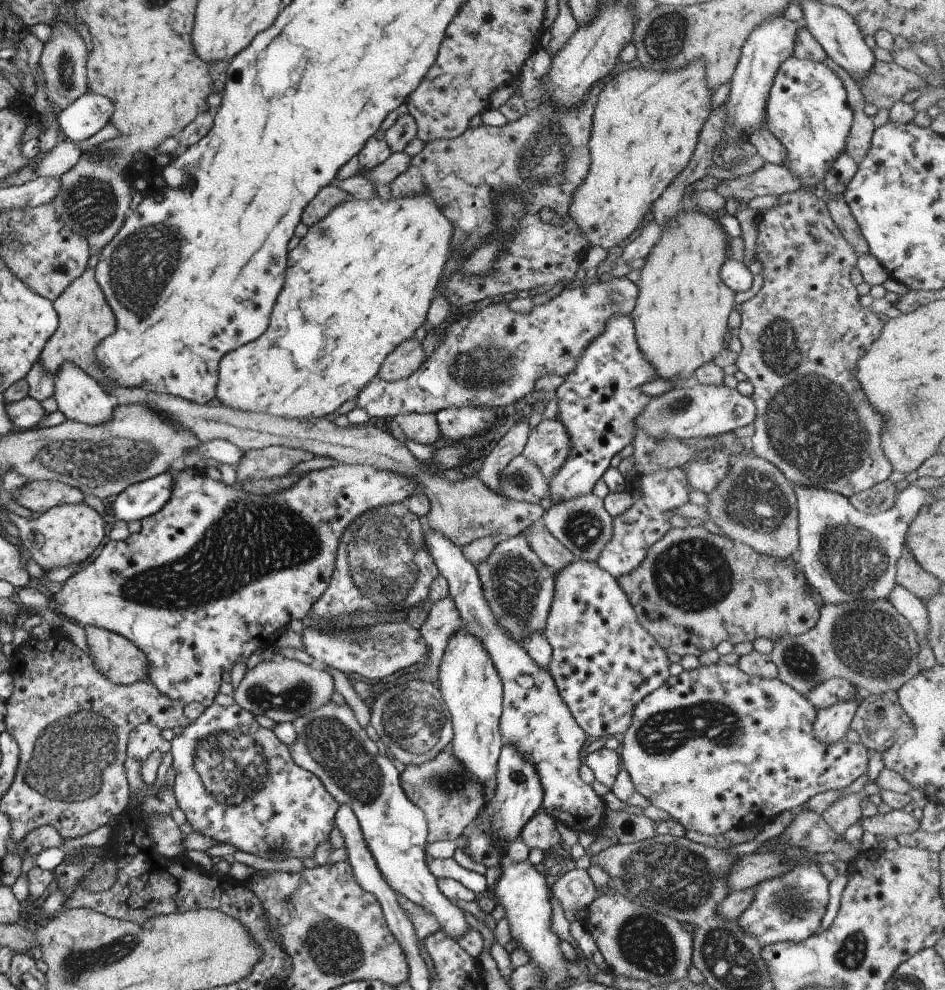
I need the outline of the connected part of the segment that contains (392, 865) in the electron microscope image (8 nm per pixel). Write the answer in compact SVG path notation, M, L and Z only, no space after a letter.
M327 700L323 706L307 712L307 714L297 716L291 724L295 729L295 742L288 747L291 760L295 762L295 766L314 774L338 806L351 808L357 819L363 840L384 881L391 887L391 890L404 896L408 901L420 906L426 913L433 916L439 922L440 931L447 938L455 941L459 936L463 936L469 928L464 918L464 912L439 892L436 878L429 874L426 865L424 848L427 845L427 827L423 811L407 800L401 784L399 784L399 775L395 766L387 757L378 754L375 742L359 726L351 708L345 702L338 705L332 700Z

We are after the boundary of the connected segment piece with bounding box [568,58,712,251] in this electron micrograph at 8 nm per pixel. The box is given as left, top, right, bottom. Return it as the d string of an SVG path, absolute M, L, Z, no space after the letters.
M701 58L679 67L679 70L665 70L663 74L631 67L614 75L603 86L594 99L591 136L587 142L591 160L587 178L571 196L568 210L571 220L587 238L590 247L599 246L607 251L623 242L637 228L663 189L687 166L697 146L699 132L709 116L711 94Z

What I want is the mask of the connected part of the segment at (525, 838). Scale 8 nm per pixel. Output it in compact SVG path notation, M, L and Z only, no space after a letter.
M536 812L521 829L519 838L529 849L549 850L560 849L560 836L555 828L556 821L544 812Z

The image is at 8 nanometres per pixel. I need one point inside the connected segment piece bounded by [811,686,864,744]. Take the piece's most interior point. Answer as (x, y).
(831, 724)

